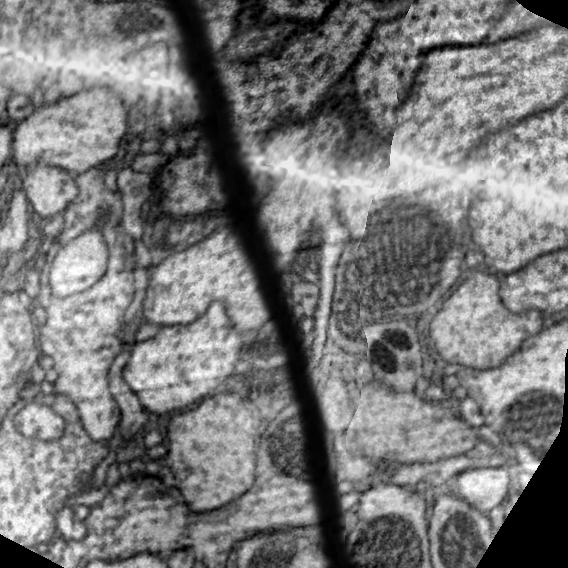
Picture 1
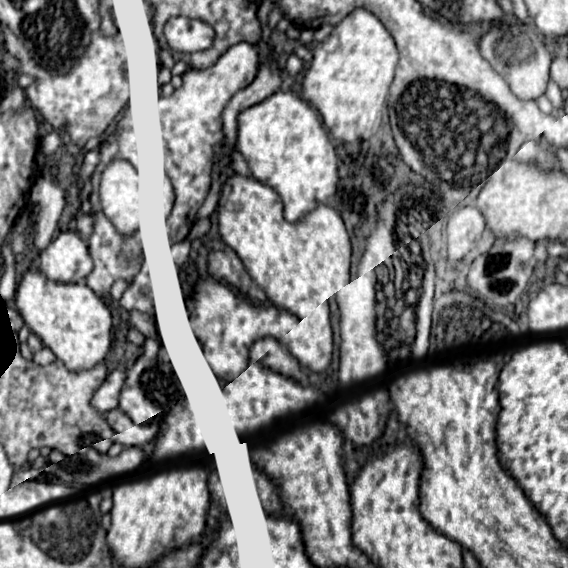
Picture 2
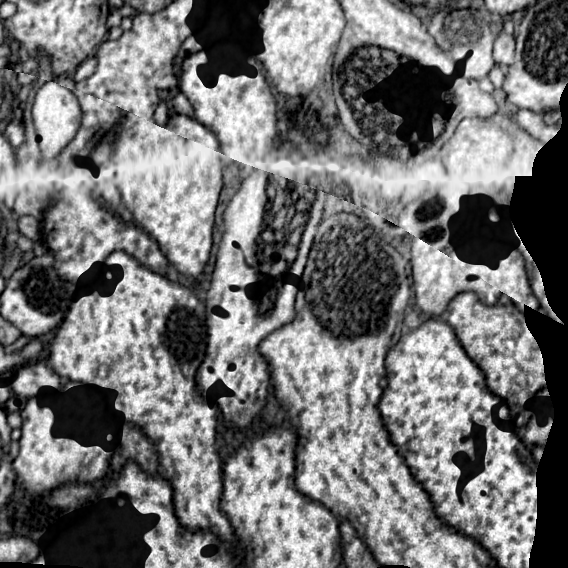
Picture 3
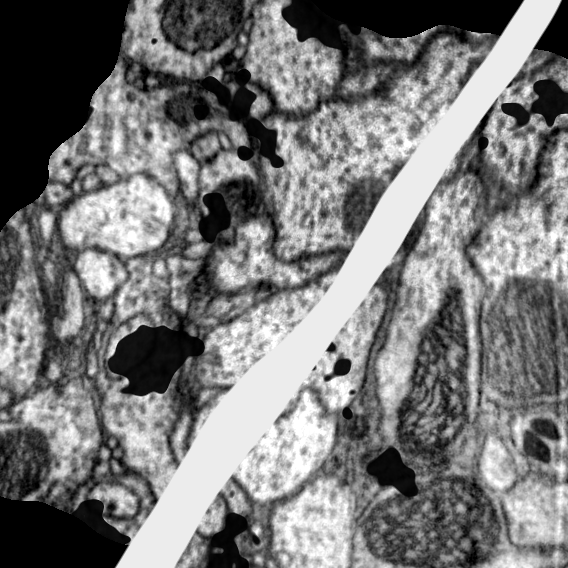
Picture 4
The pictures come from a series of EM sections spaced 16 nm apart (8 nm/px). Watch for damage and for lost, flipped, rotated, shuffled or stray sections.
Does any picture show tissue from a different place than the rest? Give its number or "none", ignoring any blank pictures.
none

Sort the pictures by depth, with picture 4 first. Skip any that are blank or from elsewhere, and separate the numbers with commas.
4, 2, 1, 3

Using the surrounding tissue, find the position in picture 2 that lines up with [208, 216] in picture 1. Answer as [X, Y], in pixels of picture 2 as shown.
[239, 289]

